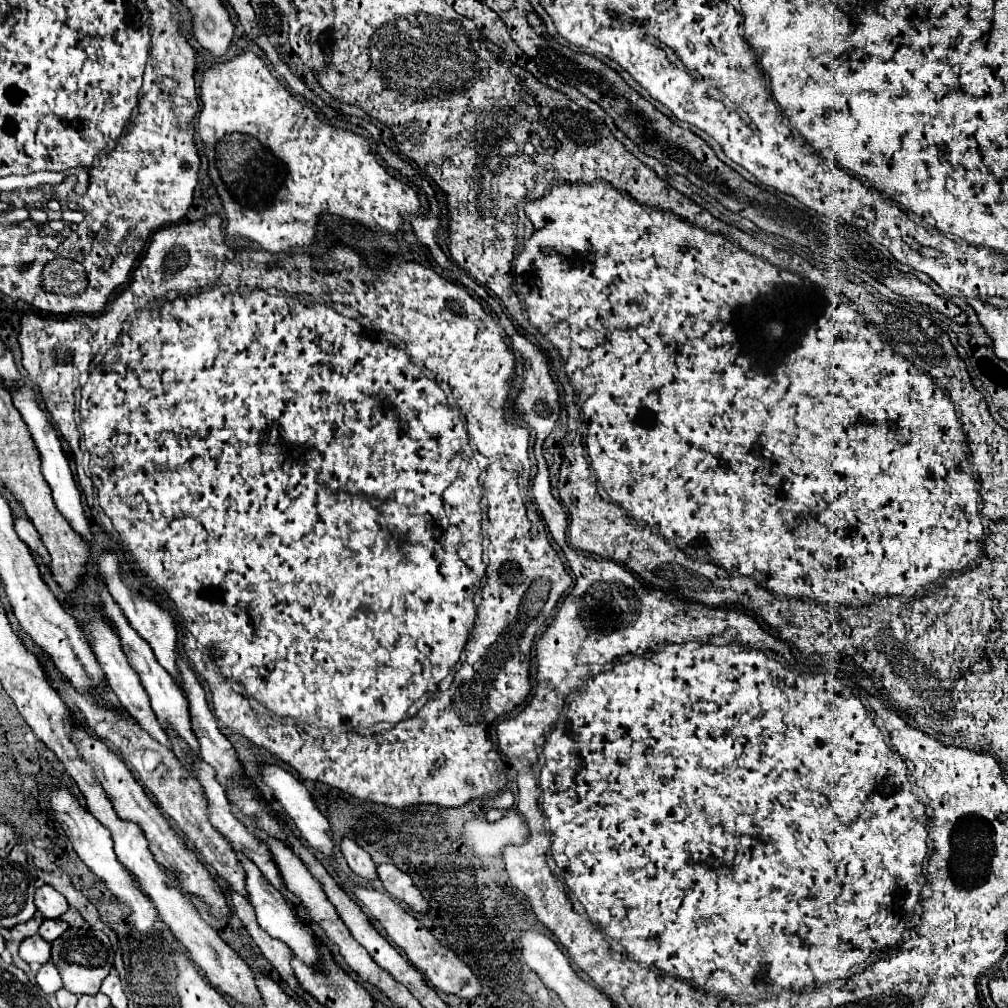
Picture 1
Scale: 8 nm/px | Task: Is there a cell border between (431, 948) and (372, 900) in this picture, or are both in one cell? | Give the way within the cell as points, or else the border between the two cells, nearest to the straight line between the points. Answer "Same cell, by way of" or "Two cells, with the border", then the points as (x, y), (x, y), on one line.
Same cell, by way of (421, 952)

